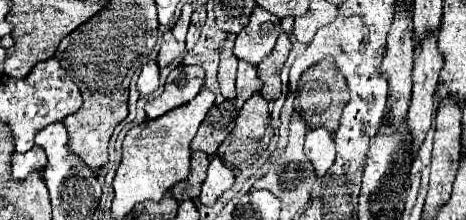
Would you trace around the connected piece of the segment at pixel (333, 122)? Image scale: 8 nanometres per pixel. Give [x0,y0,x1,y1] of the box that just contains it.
[295,57,349,133]

